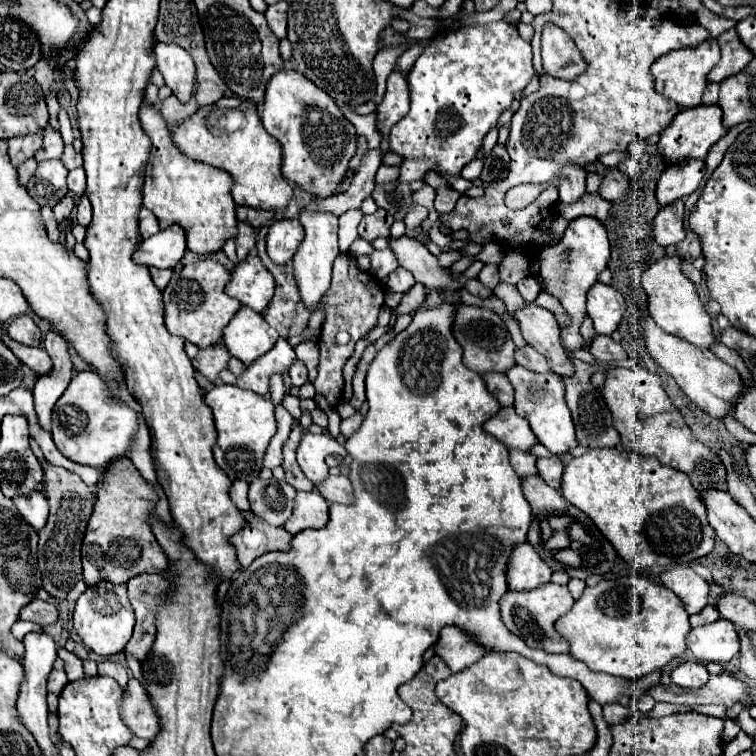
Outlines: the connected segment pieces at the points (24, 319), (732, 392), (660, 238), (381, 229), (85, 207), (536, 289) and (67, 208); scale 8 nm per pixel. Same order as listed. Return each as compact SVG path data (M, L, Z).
M20 315L20 317L12 319L6 327L6 333L14 341L18 341L22 345L30 345L30 347L38 347L40 339L42 339L42 333L40 333L38 325L28 315Z
M649 314L644 321L643 338L652 359L676 379L688 399L692 399L712 417L722 419L724 415L732 415L732 403L740 395L740 377L736 369L720 361L710 349L700 349L682 337L670 337L670 333L664 333Z
M676 201L676 205L668 205L668 209L660 209L654 219L654 237L662 247L678 245L684 237L684 203Z
M378 209L376 213L362 217L358 225L358 235L366 241L374 241L376 237L388 237L392 223L394 223L394 217L388 211Z
M88 197L80 199L80 205L76 207L76 221L80 225L84 225L84 227L90 225L90 221L92 221L92 205L90 205Z
M528 275L528 277L524 277L524 279L518 283L518 291L520 291L520 295L524 297L524 301L532 303L532 301L538 297L538 293L540 293L540 285L536 283L536 279L534 279L532 275Z
M66 195L66 197L54 207L54 215L56 215L56 219L58 219L58 221L64 221L64 219L70 215L72 207L74 207L74 201L72 201L72 197Z

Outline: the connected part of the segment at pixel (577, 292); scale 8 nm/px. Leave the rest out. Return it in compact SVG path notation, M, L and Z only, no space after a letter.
M580 217L570 221L560 243L552 245L550 249L544 249L538 257L540 275L546 283L546 293L552 293L556 299L560 299L560 303L572 317L572 325L562 329L562 345L568 351L576 351L584 345L578 327L586 317L586 293L598 281L598 273L606 267L608 259L610 259L610 243L606 227L594 217Z

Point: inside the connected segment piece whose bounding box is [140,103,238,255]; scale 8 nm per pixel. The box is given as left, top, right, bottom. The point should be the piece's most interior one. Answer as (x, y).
(180, 191)

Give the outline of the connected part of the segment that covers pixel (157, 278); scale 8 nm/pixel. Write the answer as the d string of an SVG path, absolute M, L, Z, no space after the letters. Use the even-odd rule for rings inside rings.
M150 269L150 273L152 273L152 281L156 283L156 287L158 289L164 289L166 285L168 285L168 281L170 281L170 277L172 277L172 271L162 271L162 269Z

